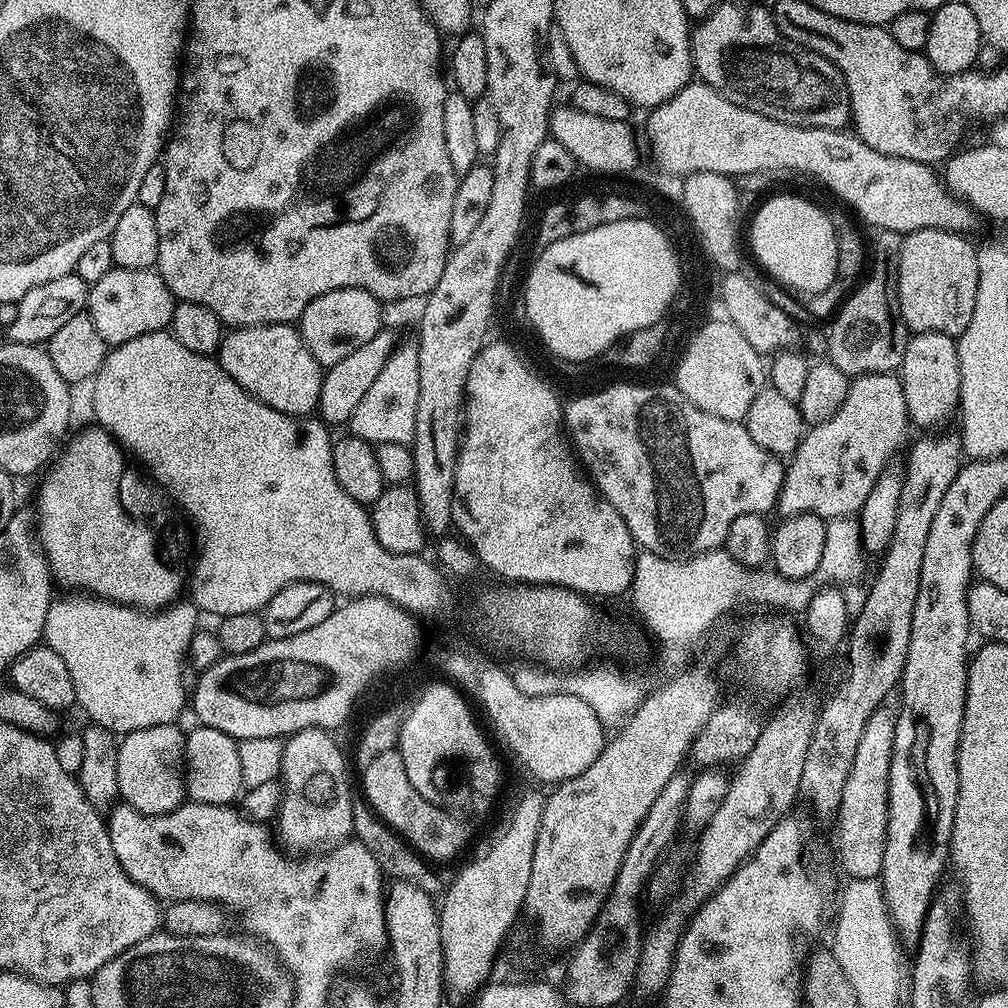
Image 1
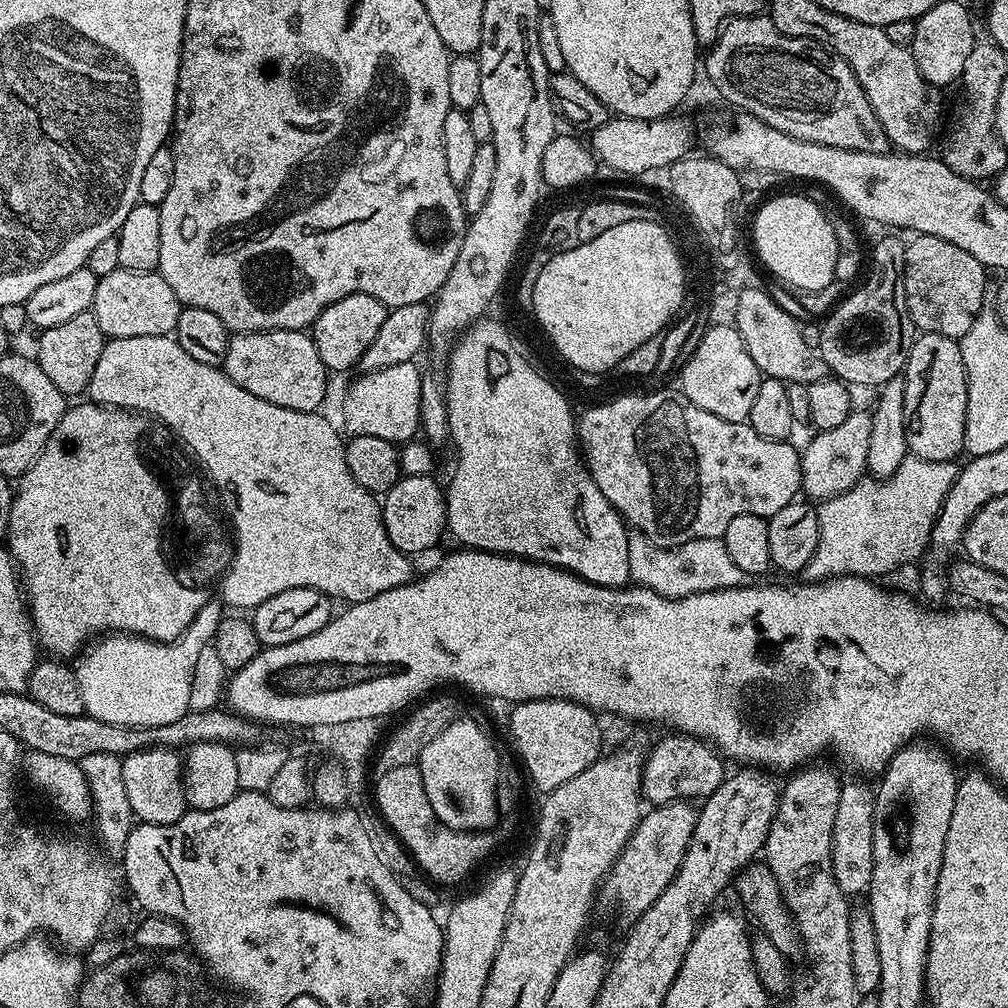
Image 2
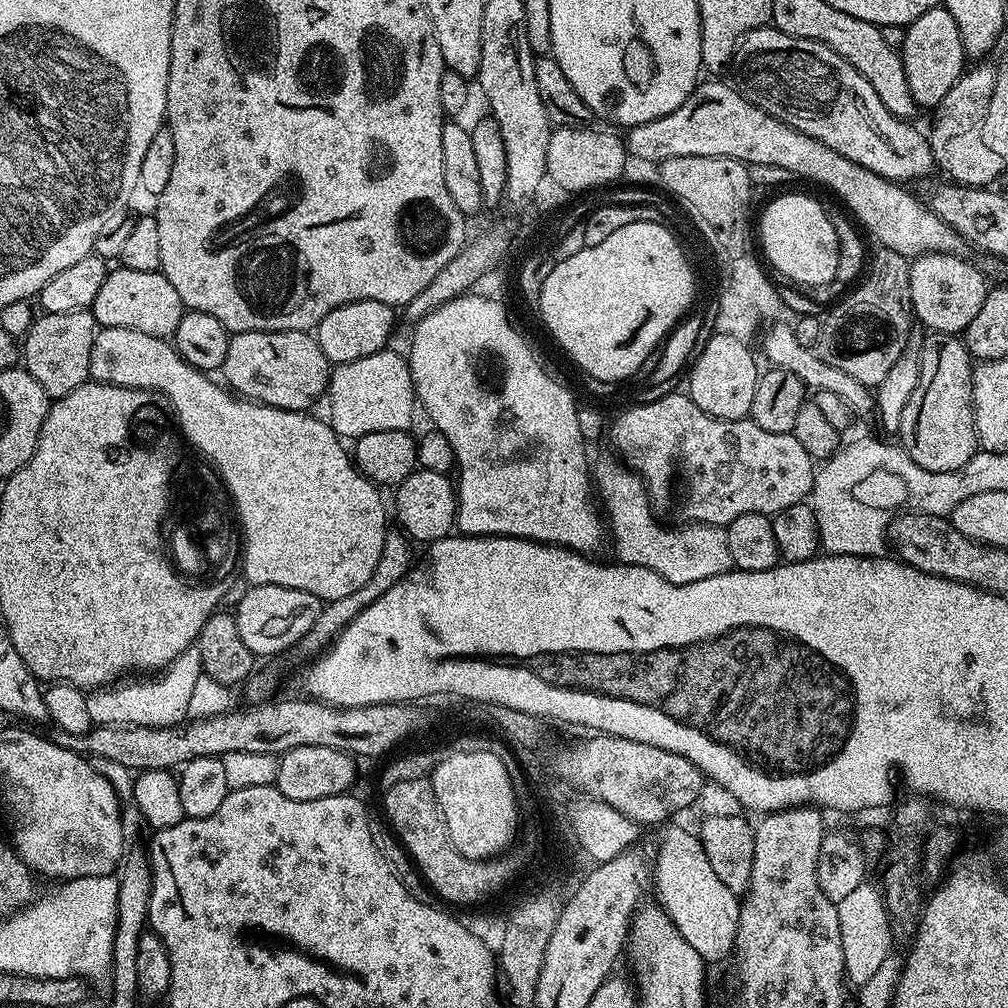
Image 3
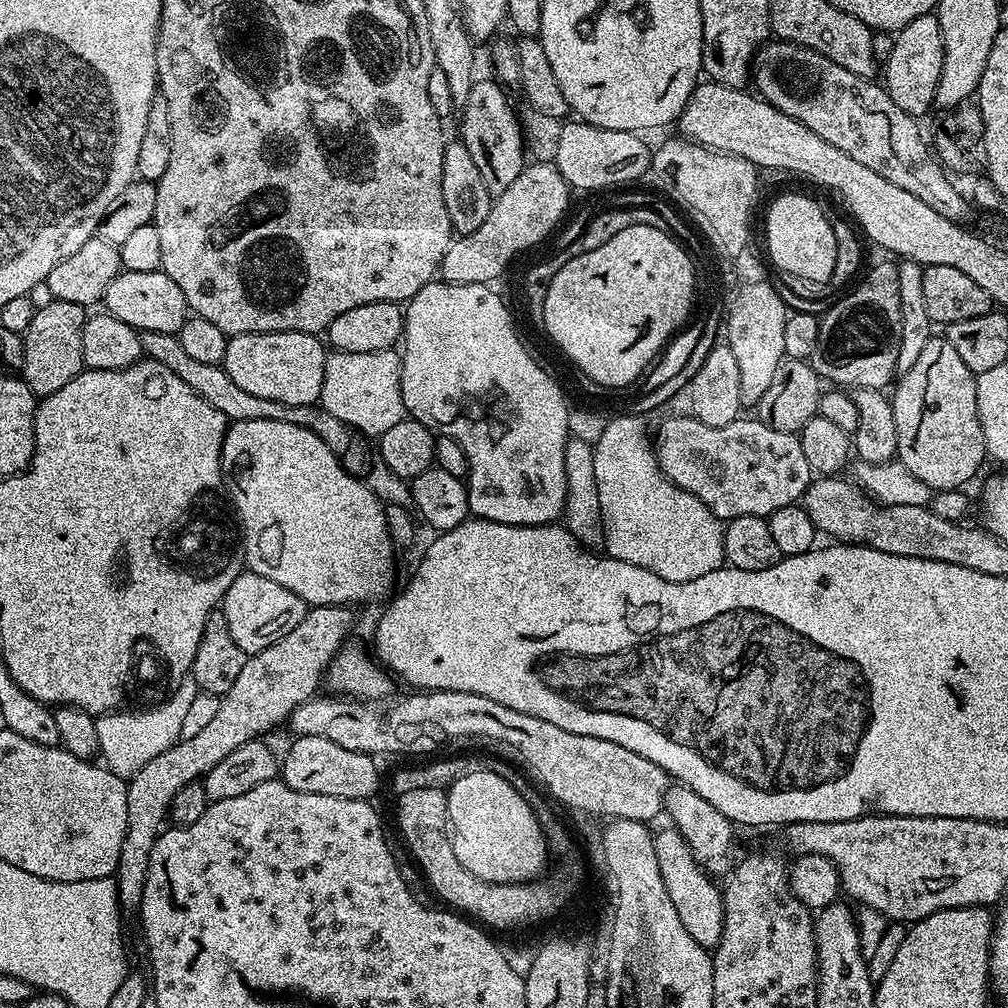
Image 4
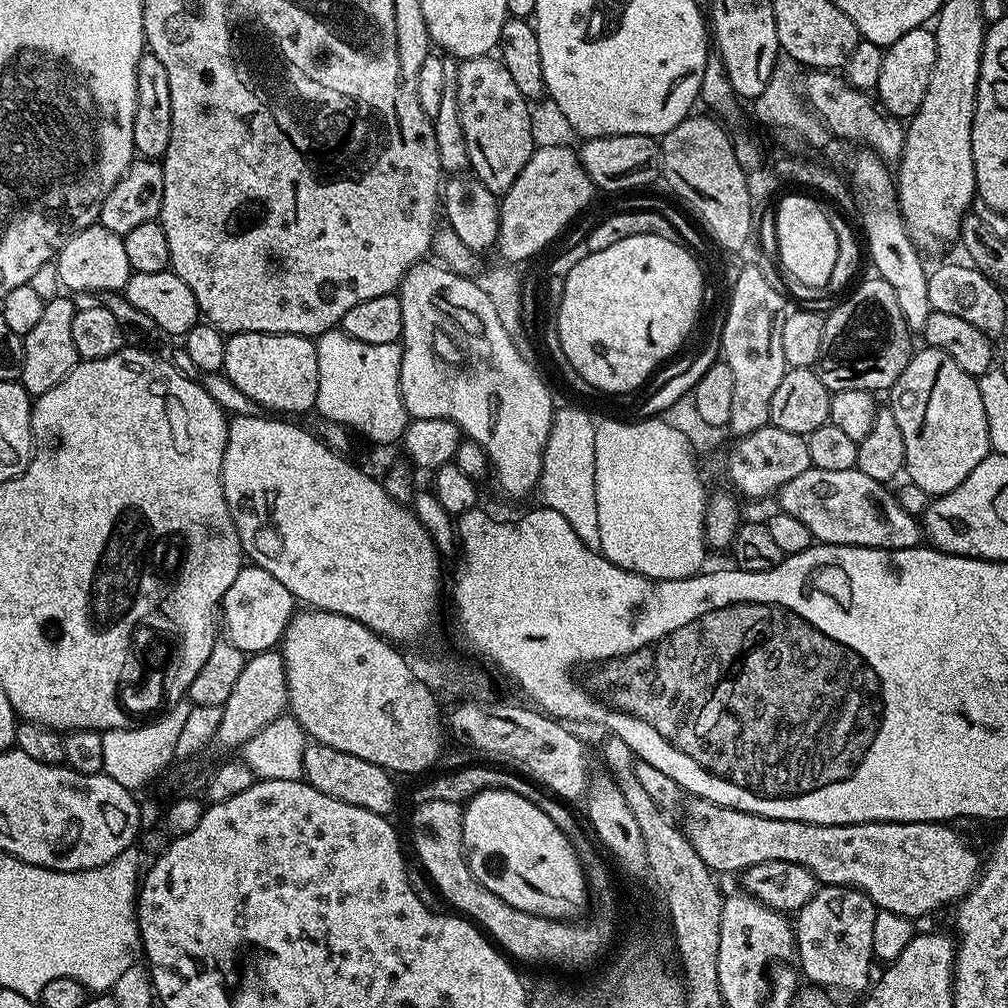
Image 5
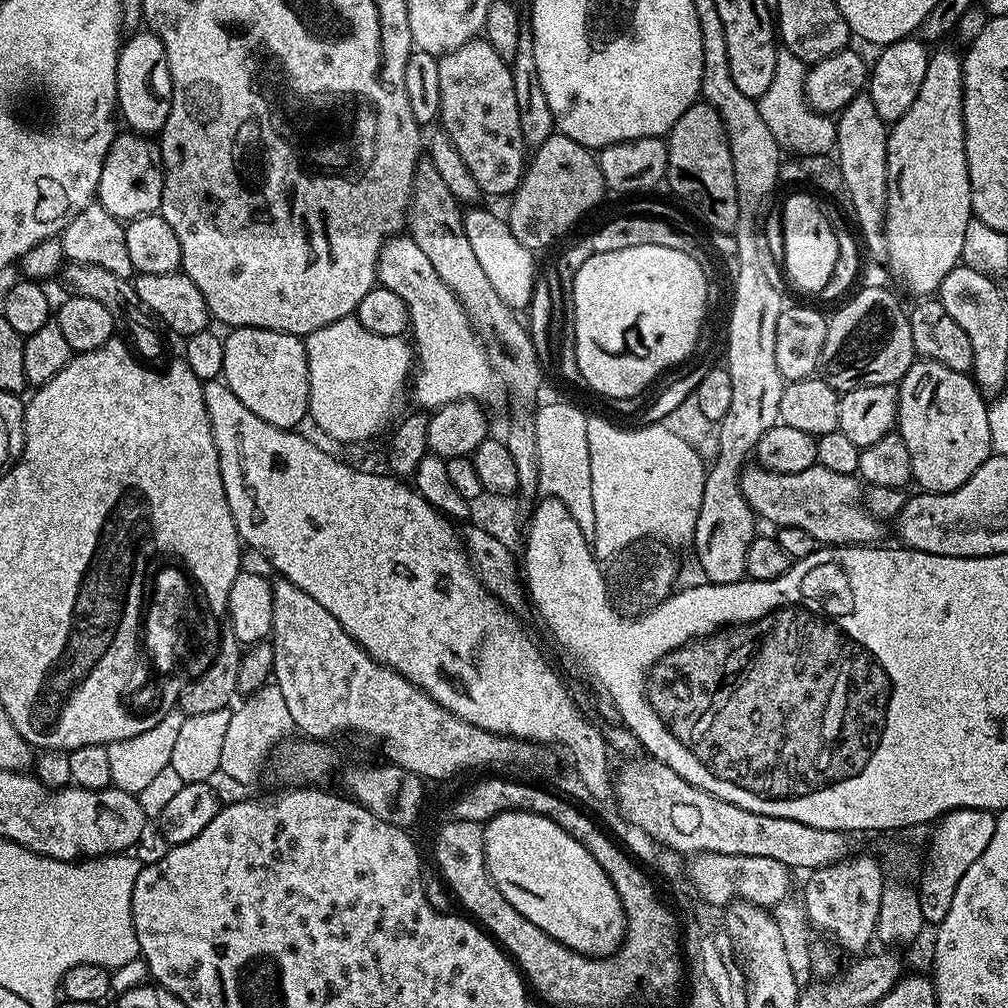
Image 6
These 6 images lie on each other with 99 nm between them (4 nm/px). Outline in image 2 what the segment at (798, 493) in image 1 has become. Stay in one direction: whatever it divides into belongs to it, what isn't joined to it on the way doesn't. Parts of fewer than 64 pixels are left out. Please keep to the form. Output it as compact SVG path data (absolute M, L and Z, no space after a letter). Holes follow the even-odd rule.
M853 410L834 430L816 432L813 440L802 448L802 492L805 497L819 502L831 496L850 490L865 475L868 467L868 447L870 446L871 415L867 411Z

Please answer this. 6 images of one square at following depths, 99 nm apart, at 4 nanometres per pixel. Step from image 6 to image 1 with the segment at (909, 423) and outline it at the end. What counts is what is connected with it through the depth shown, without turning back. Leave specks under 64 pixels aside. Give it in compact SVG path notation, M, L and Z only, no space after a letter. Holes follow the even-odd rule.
M917 332L906 346L898 375L906 394L908 419L920 430L936 430L943 420L953 419L960 407L960 363L956 340L941 332Z

